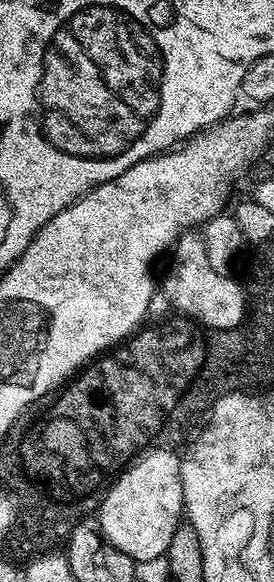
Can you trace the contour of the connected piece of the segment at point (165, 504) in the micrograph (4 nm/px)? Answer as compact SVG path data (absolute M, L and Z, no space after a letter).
M169 448L144 451L115 477L97 509L97 523L103 537L133 561L166 556L173 530L184 519L181 460Z

